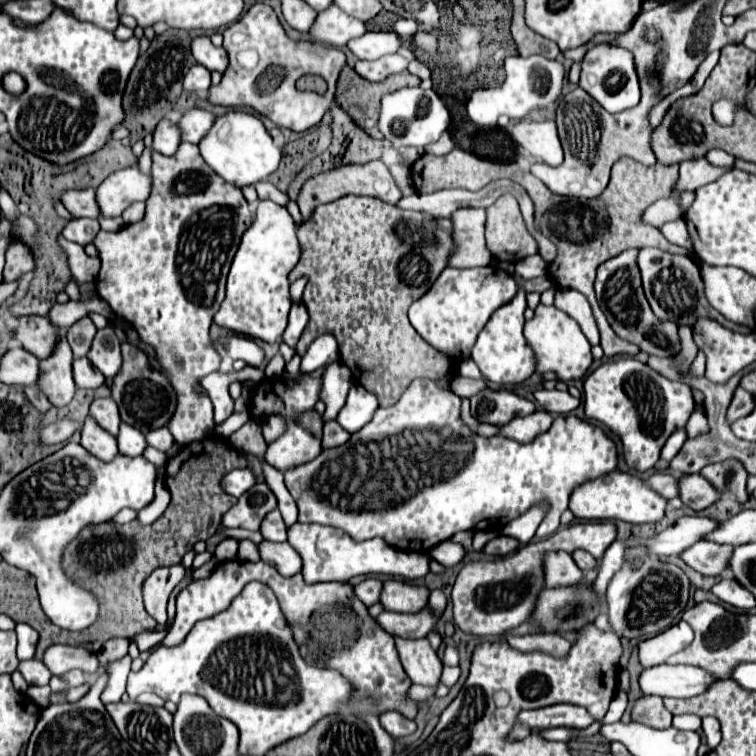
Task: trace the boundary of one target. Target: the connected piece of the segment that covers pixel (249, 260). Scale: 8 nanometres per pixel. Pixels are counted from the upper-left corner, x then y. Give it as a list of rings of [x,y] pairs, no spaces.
[[[261,200],[257,216],[251,228],[243,234],[231,272],[227,278],[227,296],[213,316],[213,322],[235,334],[261,338],[263,342],[281,340],[287,328],[287,316],[291,310],[289,274],[299,262],[297,226],[287,208],[277,206],[271,200]]]

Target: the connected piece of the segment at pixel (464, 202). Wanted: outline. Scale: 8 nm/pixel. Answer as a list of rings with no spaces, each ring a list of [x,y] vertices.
[[[511,180],[491,182],[487,188],[481,188],[481,190],[477,190],[477,192],[471,192],[471,190],[439,190],[439,192],[435,192],[435,194],[419,194],[419,192],[413,192],[411,196],[405,196],[403,200],[399,200],[397,206],[403,208],[403,210],[427,212],[427,214],[437,216],[437,218],[451,218],[453,212],[457,212],[459,208],[487,208],[487,206],[489,206],[489,200],[497,200],[499,196],[503,196],[503,194],[507,194],[507,192],[517,198],[517,202],[519,202],[519,206],[521,206],[521,214],[523,214],[523,218],[525,218],[525,224],[527,224],[529,232],[535,236],[535,240],[539,242],[539,254],[543,256],[543,260],[545,260],[547,264],[551,264],[551,262],[557,258],[557,246],[555,246],[551,240],[547,240],[547,238],[541,234],[541,230],[535,226],[535,208],[533,208],[533,202],[531,202],[529,194],[527,194],[519,184],[515,184],[515,182],[511,182]]]

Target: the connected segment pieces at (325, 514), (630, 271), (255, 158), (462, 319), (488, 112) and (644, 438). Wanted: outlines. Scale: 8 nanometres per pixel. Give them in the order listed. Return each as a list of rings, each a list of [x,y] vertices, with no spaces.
[[[419,378],[395,406],[379,408],[373,420],[355,432],[349,442],[323,450],[315,460],[287,470],[285,486],[297,502],[299,522],[335,526],[355,540],[383,538],[391,546],[409,544],[409,550],[415,550],[415,544],[433,548],[461,530],[489,530],[493,520],[503,518],[505,526],[527,512],[533,502],[547,500],[551,510],[534,537],[542,540],[557,532],[561,514],[569,508],[569,498],[575,488],[613,472],[617,466],[613,440],[609,440],[599,426],[575,416],[557,416],[551,430],[521,444],[505,436],[483,438],[471,432],[459,416],[457,402],[459,398],[451,390],[445,390],[433,380]]]
[[[633,248],[633,250],[621,252],[619,256],[603,262],[599,266],[597,278],[595,278],[595,292],[597,292],[599,306],[607,314],[609,324],[619,338],[639,346],[649,356],[659,356],[659,358],[677,356],[681,352],[679,330],[675,324],[663,322],[651,312],[651,306],[641,288],[641,276],[639,276],[639,268],[635,264],[635,256],[637,256],[637,250]]]
[[[229,112],[215,120],[215,126],[205,136],[205,140],[199,144],[201,156],[205,162],[227,182],[245,188],[255,186],[257,182],[267,180],[281,162],[281,148],[273,142],[271,134],[265,130],[263,122],[247,112]]]
[[[445,268],[439,280],[431,286],[431,290],[421,296],[419,302],[413,302],[409,308],[409,320],[413,328],[437,350],[447,352],[453,360],[453,370],[461,360],[465,360],[475,344],[481,328],[487,324],[491,314],[507,304],[517,292],[517,284],[513,276],[501,268]]]
[[[539,54],[527,56],[527,58],[511,56],[505,60],[505,72],[507,72],[507,78],[499,90],[475,90],[467,102],[469,118],[481,128],[497,126],[497,120],[503,114],[509,118],[521,120],[533,110],[545,110],[561,98],[565,68],[557,60],[549,60]]]
[[[619,358],[615,362],[601,364],[587,376],[583,394],[585,416],[605,424],[613,434],[621,438],[623,458],[627,466],[639,472],[655,466],[659,452],[671,432],[685,428],[695,410],[695,402],[687,386],[667,380],[635,358]]]

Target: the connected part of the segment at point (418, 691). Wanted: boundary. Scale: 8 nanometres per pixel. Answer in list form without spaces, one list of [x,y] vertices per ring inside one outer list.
[[[413,684],[413,686],[409,688],[409,692],[407,692],[407,698],[409,698],[409,700],[415,700],[415,702],[423,702],[425,698],[429,698],[429,696],[433,696],[433,694],[435,694],[435,688],[423,688],[423,686]]]

